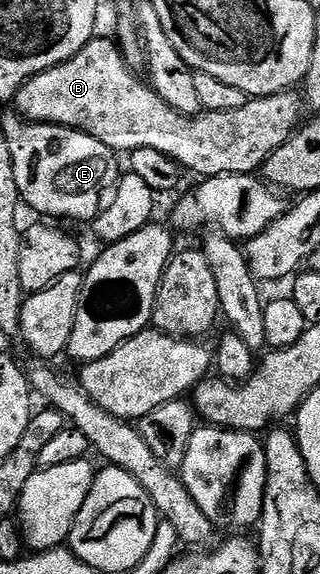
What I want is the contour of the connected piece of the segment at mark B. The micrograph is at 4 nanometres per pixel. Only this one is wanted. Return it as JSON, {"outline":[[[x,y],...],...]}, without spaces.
{"outline":[[[94,37],[63,65],[28,79],[17,90],[16,114],[30,123],[56,123],[86,131],[114,153],[159,149],[182,168],[190,167],[197,177],[260,172],[269,155],[287,142],[302,122],[303,99],[293,91],[253,97],[243,109],[227,113],[181,115],[163,102],[152,86],[141,84],[133,76],[136,74],[126,65],[120,46],[112,38],[101,38]]]}

